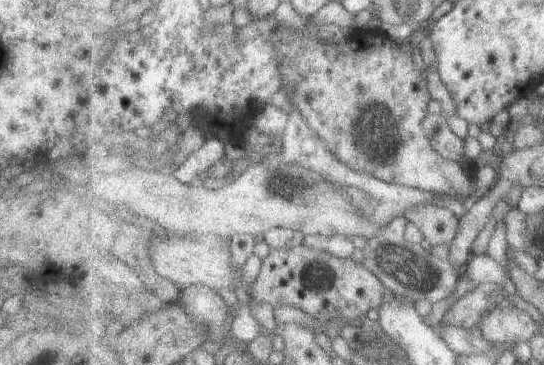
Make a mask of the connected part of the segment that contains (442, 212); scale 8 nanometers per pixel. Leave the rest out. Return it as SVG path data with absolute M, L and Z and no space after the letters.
M420 204L402 212L403 218L416 224L424 230L428 247L448 246L451 248L454 238L460 234L461 219L454 212L434 204Z

